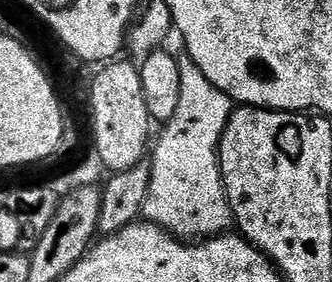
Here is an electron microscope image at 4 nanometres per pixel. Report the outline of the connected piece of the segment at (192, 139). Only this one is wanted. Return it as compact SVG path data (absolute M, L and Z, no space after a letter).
M187 57L178 58L178 73L182 73L182 90L178 92L178 107L174 109L174 117L170 117L170 121L163 124L161 131L164 132L161 133L160 140L158 140L157 143L155 140L154 146L151 148L150 166L152 172L150 173L149 191L146 193L142 215L147 222L153 223L156 227L161 227L163 231L168 232L169 235L176 236L176 238L181 241L203 241L209 237L215 237L221 233L227 232L229 228L231 228L228 226L233 226L234 223L232 210L230 209L228 198L226 197L224 182L220 176L220 152L218 150L220 138L226 129L228 118L232 116L234 110L234 100L226 93L222 93L222 89L218 89L218 85L214 85L210 81L210 77L206 77L206 73L202 73L202 69L198 69L198 65L194 65L192 59Z

